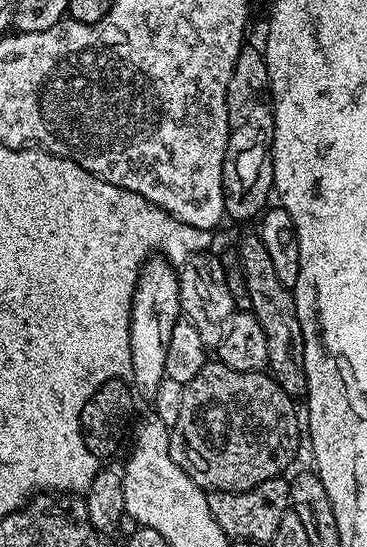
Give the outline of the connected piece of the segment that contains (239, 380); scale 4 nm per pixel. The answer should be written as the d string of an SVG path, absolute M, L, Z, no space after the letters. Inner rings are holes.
M209 362L201 370L201 374L197 374L197 378L193 378L193 382L182 385L179 396L179 409L175 412L175 424L170 425L169 431L169 454L173 458L173 462L177 462L177 466L181 466L181 470L185 470L185 474L189 474L189 478L193 478L193 482L197 487L212 492L247 492L251 488L256 488L261 482L273 480L284 475L283 470L292 462L295 452L299 446L299 432L301 436L301 420L297 418L295 412L296 404L294 399L288 395L286 390L277 386L277 382L266 371L262 372L242 372L241 370L233 370L229 366L218 362Z

